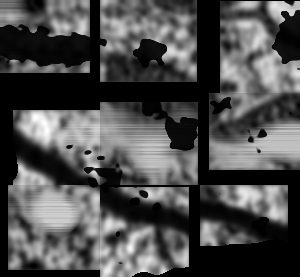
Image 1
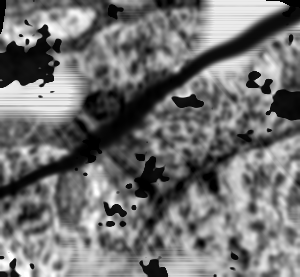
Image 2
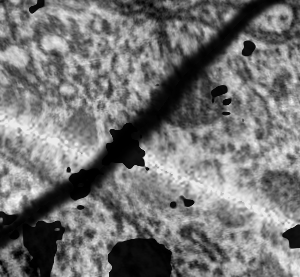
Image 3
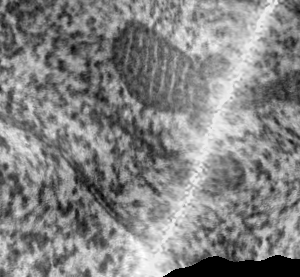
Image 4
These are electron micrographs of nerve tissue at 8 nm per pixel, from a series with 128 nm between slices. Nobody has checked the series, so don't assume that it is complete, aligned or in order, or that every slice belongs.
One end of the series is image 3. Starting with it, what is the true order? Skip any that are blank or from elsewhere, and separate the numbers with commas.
3, 2, 1, 4

